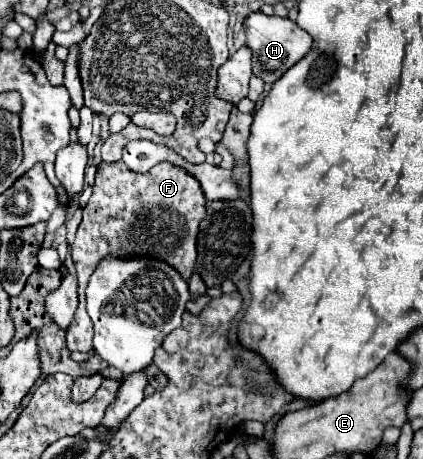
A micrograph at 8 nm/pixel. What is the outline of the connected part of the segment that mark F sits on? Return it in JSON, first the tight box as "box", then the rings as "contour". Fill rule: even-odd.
{"box":[67,161,207,353],"contour":[[[123,161],[99,163],[93,185],[93,195],[83,207],[83,221],[73,241],[73,261],[79,281],[79,309],[67,331],[67,349],[89,353],[93,349],[93,329],[83,309],[83,293],[99,257],[107,253],[139,253],[139,257],[157,257],[175,265],[189,281],[197,259],[199,223],[207,215],[207,199],[201,183],[185,169],[161,163],[147,173],[131,171]]]}

